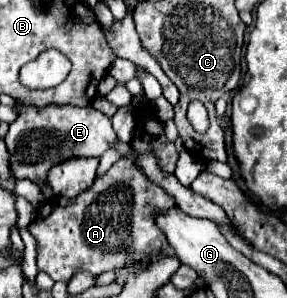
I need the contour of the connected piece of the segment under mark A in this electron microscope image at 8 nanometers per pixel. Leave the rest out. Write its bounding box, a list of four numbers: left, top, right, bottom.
[29,158,175,282]

